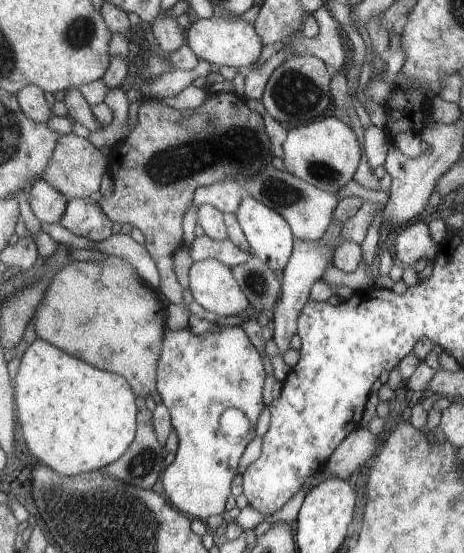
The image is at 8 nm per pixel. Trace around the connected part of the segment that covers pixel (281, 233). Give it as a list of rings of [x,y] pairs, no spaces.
[[[246,194],[237,211],[235,211],[235,217],[237,217],[239,225],[243,228],[243,233],[250,245],[250,252],[271,269],[275,271],[281,269],[283,271],[289,257],[291,257],[295,238],[292,234],[292,227],[289,227],[288,220],[273,211],[273,208],[267,207],[264,203],[259,203],[257,199],[253,199],[253,197]]]

